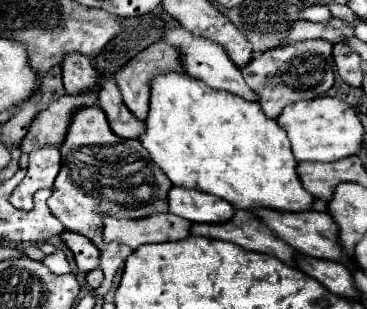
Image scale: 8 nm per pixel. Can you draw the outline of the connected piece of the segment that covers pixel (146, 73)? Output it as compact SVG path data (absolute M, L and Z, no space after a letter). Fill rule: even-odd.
M153 42L149 48L139 52L125 68L117 70L117 86L121 90L123 102L135 114L135 118L145 120L149 110L149 80L157 72L183 72L177 52L173 46L163 42Z

